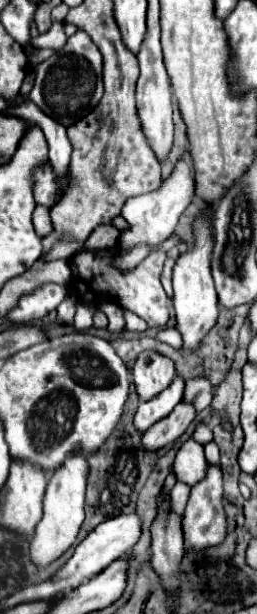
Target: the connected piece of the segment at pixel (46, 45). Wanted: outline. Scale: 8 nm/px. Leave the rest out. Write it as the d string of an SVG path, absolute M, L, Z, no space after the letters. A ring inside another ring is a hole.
M55 23L47 33L43 35L37 35L37 37L31 37L31 45L37 47L37 49L52 49L60 51L61 47L65 45L67 37L63 33L63 25L61 23Z

